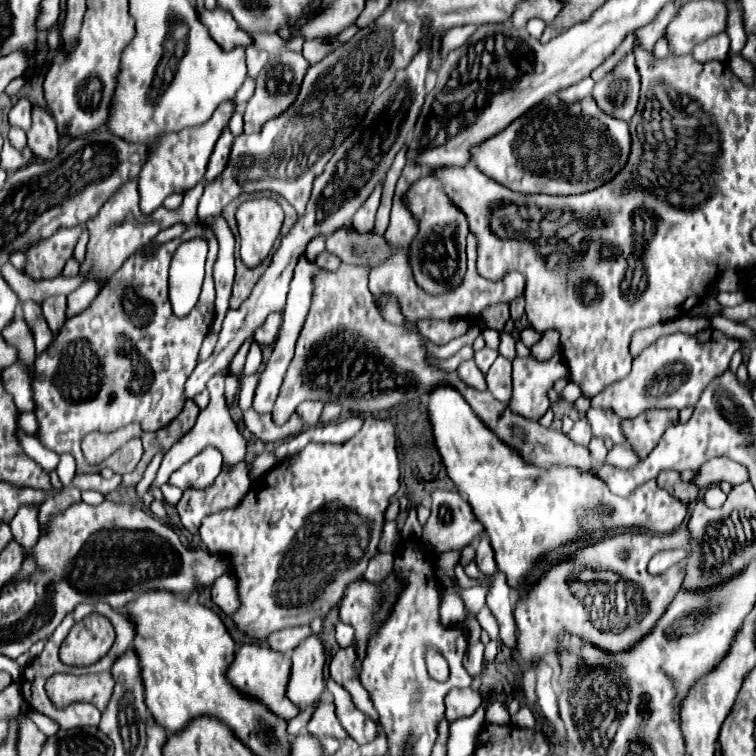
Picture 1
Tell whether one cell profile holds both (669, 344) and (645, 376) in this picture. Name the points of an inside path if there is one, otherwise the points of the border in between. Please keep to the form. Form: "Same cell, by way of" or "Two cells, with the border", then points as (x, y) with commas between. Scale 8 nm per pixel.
Same cell, by way of (658, 361)

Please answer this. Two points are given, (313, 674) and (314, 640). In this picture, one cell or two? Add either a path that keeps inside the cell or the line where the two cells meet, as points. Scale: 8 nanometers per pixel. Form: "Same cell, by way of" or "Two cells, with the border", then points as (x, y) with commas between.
Same cell, by way of (317, 665)

